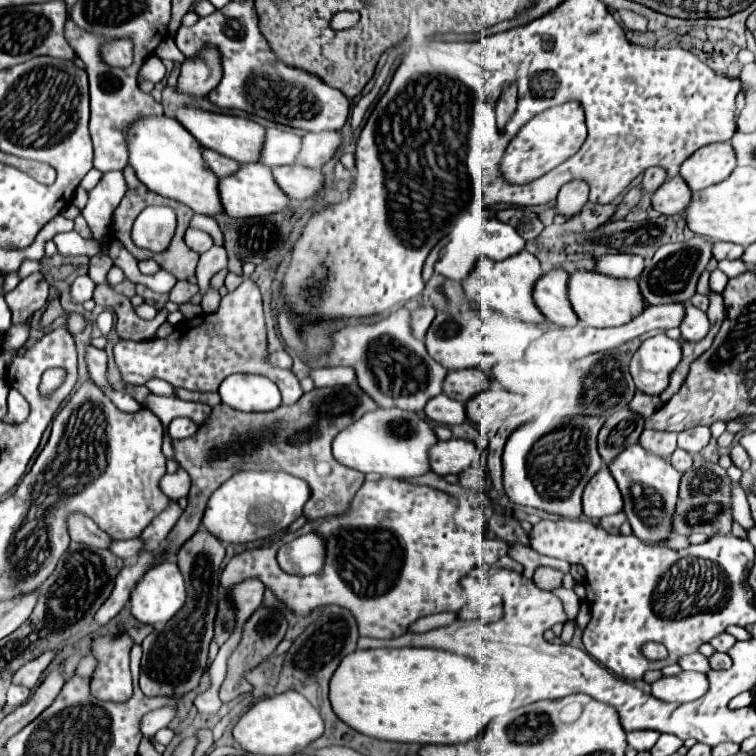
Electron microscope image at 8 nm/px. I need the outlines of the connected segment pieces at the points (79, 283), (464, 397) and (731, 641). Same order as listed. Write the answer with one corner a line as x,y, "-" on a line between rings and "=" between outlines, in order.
77,276
69,288
69,298
71,298
71,304
75,306
83,306
83,302
91,300
93,296
93,288
95,288
95,282
89,278
89,276
=
479,368
451,370
447,374
447,378
445,378
443,392
447,396
459,400
461,404
467,404
473,396
477,396
483,390
487,390
489,386
491,386
491,378
=
723,632
721,636
715,636
715,640
711,640
709,644
717,650
717,652
729,652
733,646
735,646
735,638
731,636
731,634
727,634
727,632

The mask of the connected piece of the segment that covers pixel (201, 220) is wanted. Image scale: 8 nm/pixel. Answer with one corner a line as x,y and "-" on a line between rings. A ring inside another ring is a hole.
195,214
195,216
191,218
191,226
193,226
193,228
199,228
199,230
205,230
207,234
211,234
213,240
215,240
215,244
223,244
223,234
221,234
217,222
215,222
211,216

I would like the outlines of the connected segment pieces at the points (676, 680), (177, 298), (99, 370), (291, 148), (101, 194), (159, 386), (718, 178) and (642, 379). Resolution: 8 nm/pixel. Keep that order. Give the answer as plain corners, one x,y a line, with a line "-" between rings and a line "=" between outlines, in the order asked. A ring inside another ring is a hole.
681,672
677,676
663,676
651,684
651,694
663,702
693,702
707,690
707,676
699,672
=
177,282
173,286
173,290
169,292
169,300
175,304
183,304
183,302
189,302
189,298
197,292
199,292
199,286
195,286
191,282
=
87,346
85,350
85,362
87,362
87,368
89,368
89,376
91,380
95,380
95,384
99,388
109,388
107,382
105,382
105,370
107,370
107,354
99,348
93,348
93,346
=
267,128
263,148
259,154
259,162
269,168
293,164
299,152
299,144
301,144
301,138
297,134
283,132
277,128
=
105,172
99,184
93,190
89,190
89,200
81,214
87,220
95,240
107,238
111,216
119,206
125,190
127,184
123,180
123,172
=
153,378
145,384
153,394
167,394
167,396
173,396
173,386
169,382
163,382
159,378
=
709,144
699,148
691,160
683,162
681,176
693,192
723,182
735,170
735,150
731,144
=
667,334
641,342
631,358
629,372
635,388
647,396
659,396
669,386
669,376
681,360
681,344

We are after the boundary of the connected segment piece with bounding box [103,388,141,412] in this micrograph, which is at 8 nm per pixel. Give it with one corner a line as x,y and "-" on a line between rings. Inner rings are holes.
109,388
109,390
103,390
103,394
105,394
119,410
123,410
123,412
137,412
137,410
141,410
141,404
139,404
135,398
131,398
129,394
125,394
125,392
119,392
119,390

